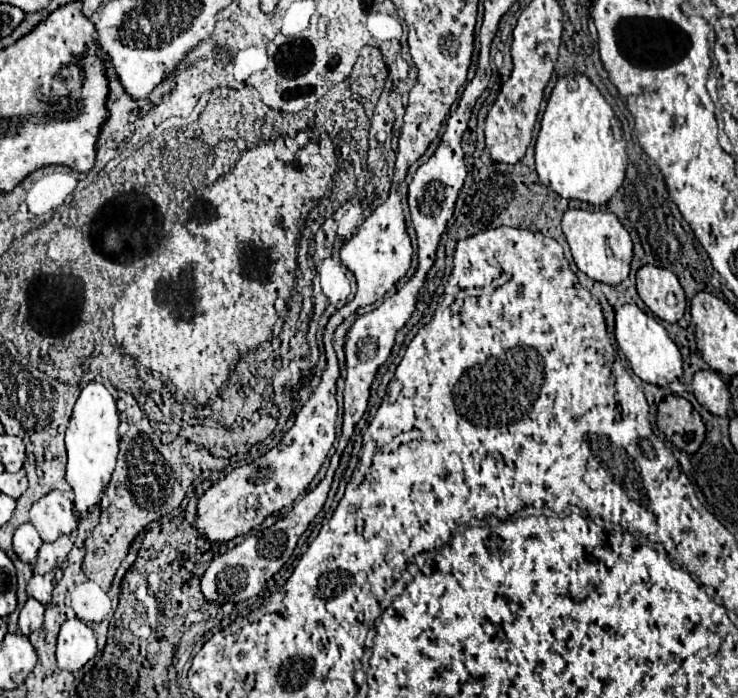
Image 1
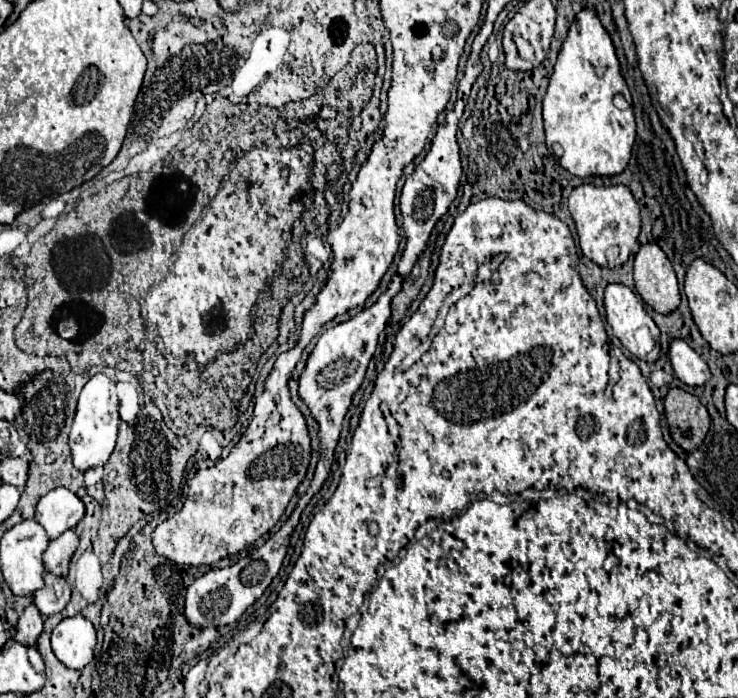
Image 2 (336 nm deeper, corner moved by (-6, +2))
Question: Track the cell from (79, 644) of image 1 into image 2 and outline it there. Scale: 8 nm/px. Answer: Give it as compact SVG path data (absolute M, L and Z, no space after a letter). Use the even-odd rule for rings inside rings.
M81 614L63 618L51 634L51 648L59 662L71 670L83 670L93 660L95 628Z

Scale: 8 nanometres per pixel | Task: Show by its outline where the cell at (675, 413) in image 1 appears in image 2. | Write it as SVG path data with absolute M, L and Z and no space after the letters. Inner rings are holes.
M671 388L663 406L675 444L687 452L693 452L703 442L711 425L706 407L697 400L697 396L681 388Z

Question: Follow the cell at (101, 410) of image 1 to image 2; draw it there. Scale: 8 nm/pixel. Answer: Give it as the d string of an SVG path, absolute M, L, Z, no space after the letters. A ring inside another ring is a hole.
M95 374L91 380L83 386L79 402L77 402L77 414L71 426L69 434L69 446L71 446L72 463L77 470L85 472L89 468L105 466L109 460L115 440L117 440L117 428L119 428L119 412L117 412L119 400L115 392L115 382L105 374Z

